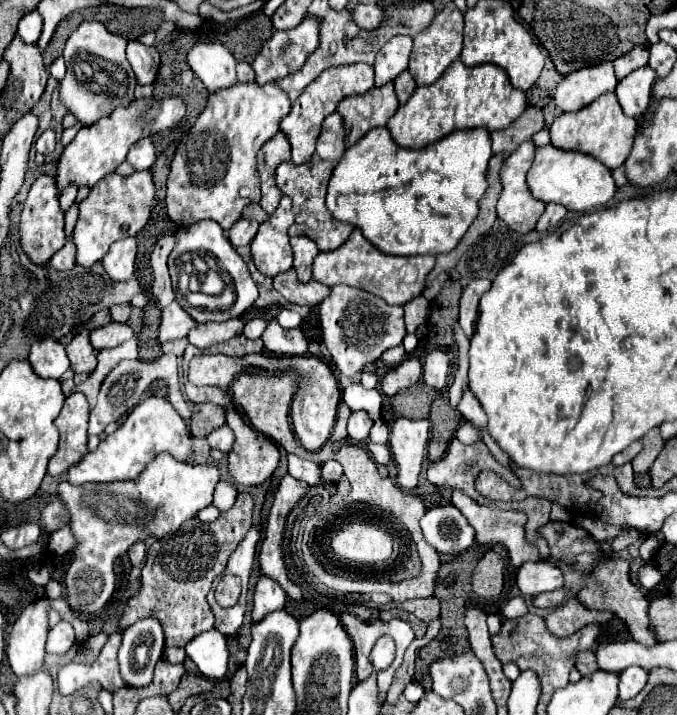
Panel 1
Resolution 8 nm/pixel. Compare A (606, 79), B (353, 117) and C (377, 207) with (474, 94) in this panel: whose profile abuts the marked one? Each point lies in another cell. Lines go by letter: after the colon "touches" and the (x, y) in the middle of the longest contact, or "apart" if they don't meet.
A: apart
B: touches (392, 116)
C: touches (432, 142)

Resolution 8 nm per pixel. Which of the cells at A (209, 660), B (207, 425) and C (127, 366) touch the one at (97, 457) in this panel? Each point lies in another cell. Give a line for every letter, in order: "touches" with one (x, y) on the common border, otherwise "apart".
A: apart
B: touches (190, 430)
C: touches (179, 412)

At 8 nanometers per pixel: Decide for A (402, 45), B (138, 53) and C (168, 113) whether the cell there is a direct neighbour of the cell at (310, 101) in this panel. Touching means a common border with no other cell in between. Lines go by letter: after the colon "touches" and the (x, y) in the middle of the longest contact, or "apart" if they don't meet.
A: touches (374, 75)
B: apart
C: apart

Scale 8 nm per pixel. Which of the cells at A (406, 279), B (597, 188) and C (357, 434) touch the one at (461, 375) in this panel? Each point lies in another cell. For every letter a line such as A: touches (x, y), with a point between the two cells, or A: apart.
A: apart
B: apart
C: apart

